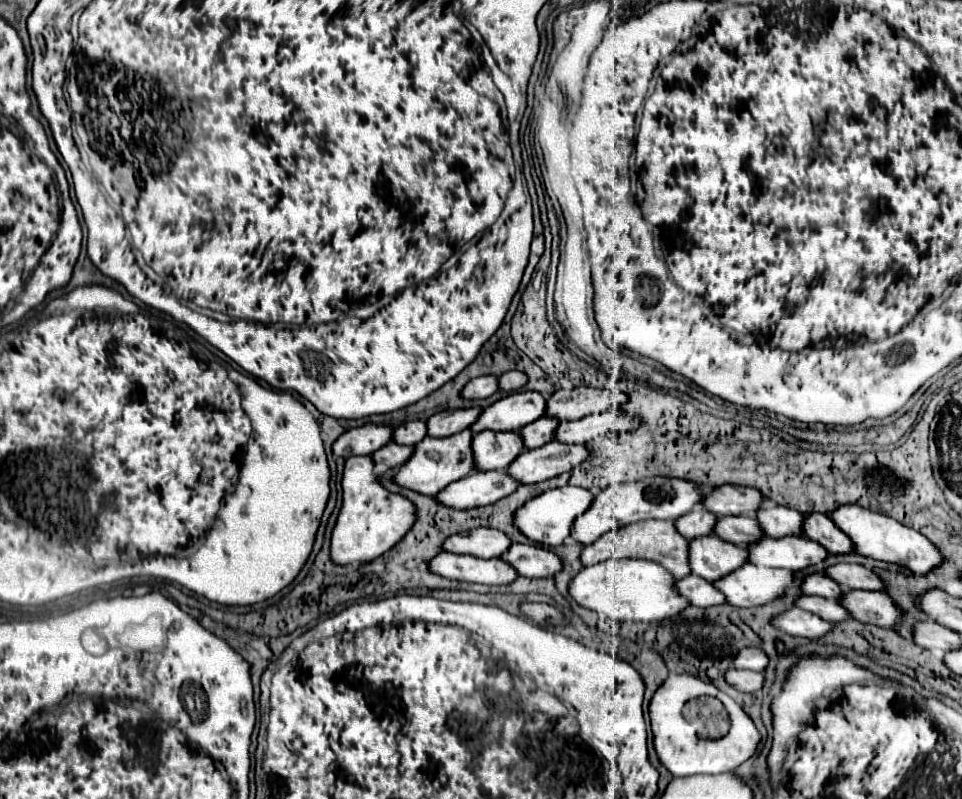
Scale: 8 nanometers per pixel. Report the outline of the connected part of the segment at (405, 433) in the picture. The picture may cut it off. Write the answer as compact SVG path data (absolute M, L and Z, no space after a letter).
M422 420L406 422L406 424L398 426L398 428L394 428L394 432L392 432L392 440L396 444L402 444L402 446L414 446L424 436L426 436L426 424Z

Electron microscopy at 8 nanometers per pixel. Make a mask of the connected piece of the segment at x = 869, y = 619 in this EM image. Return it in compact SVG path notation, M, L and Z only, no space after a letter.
M850 590L838 600L838 604L850 610L850 618L862 624L874 624L882 628L894 628L900 620L900 608L890 600L884 592L868 592L868 590Z

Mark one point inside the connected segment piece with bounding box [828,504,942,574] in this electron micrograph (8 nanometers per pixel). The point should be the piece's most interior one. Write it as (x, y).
(874, 535)

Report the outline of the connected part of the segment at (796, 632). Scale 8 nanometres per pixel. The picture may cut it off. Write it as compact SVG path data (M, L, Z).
M790 608L782 614L778 614L778 618L774 618L772 626L790 636L806 636L806 638L820 638L832 630L830 622L824 622L822 618L818 618L806 610L798 610L798 608Z

